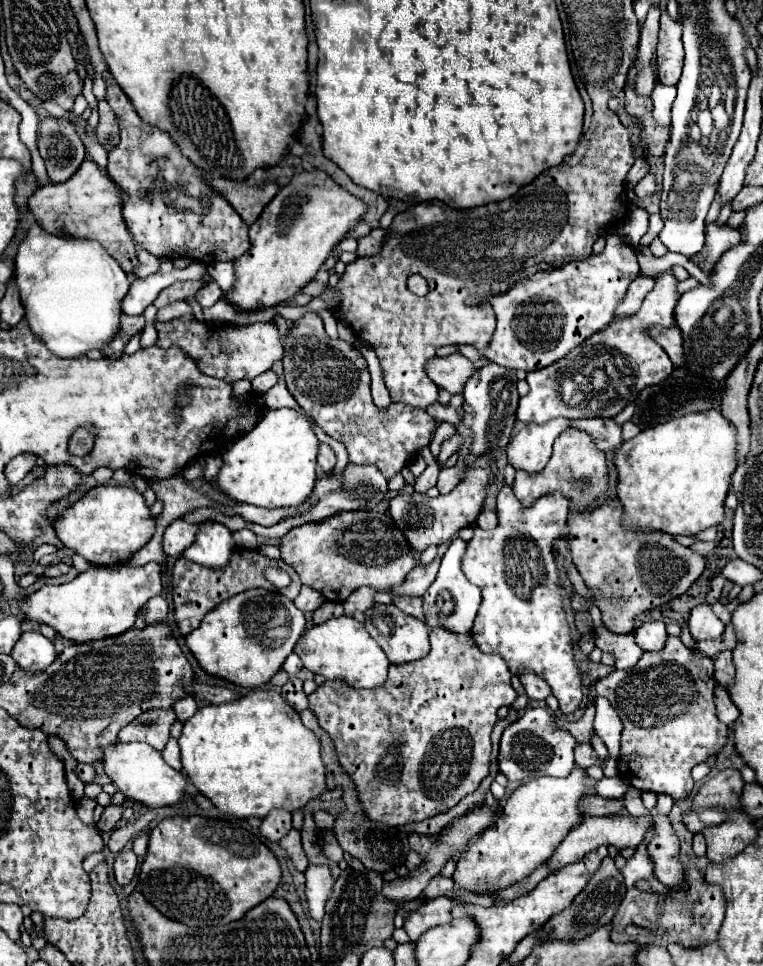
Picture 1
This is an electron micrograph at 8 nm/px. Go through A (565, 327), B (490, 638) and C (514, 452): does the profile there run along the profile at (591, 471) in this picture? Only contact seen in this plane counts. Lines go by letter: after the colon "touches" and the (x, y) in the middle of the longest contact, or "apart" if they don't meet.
A: apart
B: touches (541, 495)
C: touches (549, 458)

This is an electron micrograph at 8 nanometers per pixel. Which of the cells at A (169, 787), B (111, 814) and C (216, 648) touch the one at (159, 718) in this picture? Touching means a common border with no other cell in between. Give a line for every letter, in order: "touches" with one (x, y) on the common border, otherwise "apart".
A: touches (141, 741)
B: apart
C: apart

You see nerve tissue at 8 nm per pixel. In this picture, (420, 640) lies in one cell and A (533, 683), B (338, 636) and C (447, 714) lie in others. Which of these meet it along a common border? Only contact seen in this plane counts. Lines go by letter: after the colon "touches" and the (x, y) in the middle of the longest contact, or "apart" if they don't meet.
A: apart
B: touches (377, 643)
C: touches (420, 657)

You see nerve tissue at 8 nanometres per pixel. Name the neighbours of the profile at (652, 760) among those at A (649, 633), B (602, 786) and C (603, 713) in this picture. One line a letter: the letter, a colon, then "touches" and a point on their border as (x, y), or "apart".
A: touches (657, 650)
B: touches (623, 781)
C: touches (619, 719)

